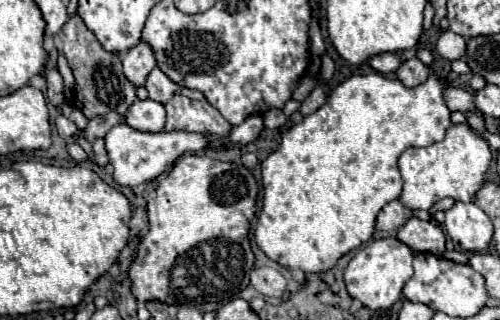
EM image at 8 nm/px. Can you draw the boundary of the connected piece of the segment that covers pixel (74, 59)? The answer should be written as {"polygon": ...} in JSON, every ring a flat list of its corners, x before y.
{"polygon":[[71,17,63,29,55,35,55,47,65,53,69,67,75,77,75,107,87,117,93,119,97,115,105,115,115,111,125,115,127,109,137,101,135,87,127,81,121,67,121,57,115,53,107,53,93,33,83,25,81,17]]}

